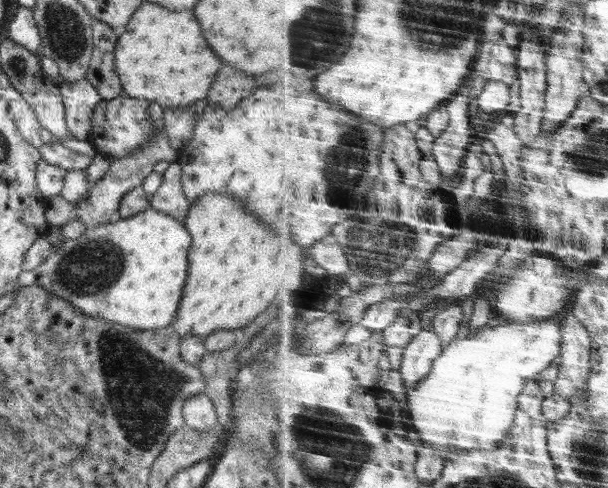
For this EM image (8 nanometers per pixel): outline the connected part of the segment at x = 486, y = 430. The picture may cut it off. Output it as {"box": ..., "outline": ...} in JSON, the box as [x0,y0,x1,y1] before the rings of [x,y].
{"box":[407,317,563,457],"outline":[[[559,317],[525,324],[510,324],[502,322],[500,326],[484,326],[477,332],[471,332],[463,339],[454,338],[451,342],[446,344],[445,350],[439,355],[440,359],[434,364],[434,371],[432,371],[431,375],[428,375],[428,379],[422,381],[414,391],[407,393],[407,405],[409,406],[407,413],[412,418],[415,430],[420,435],[420,441],[431,443],[433,447],[439,451],[442,457],[450,457],[452,453],[456,453],[456,451],[462,449],[462,447],[468,449],[468,451],[472,451],[472,449],[488,449],[488,451],[496,451],[496,449],[500,449],[500,445],[503,444],[503,441],[509,439],[510,432],[512,432],[512,428],[514,428],[514,424],[517,422],[517,413],[522,392],[525,391],[525,387],[528,386],[529,381],[539,379],[541,374],[554,364],[554,359],[558,359],[558,357],[561,356],[562,344],[563,327]]]}

